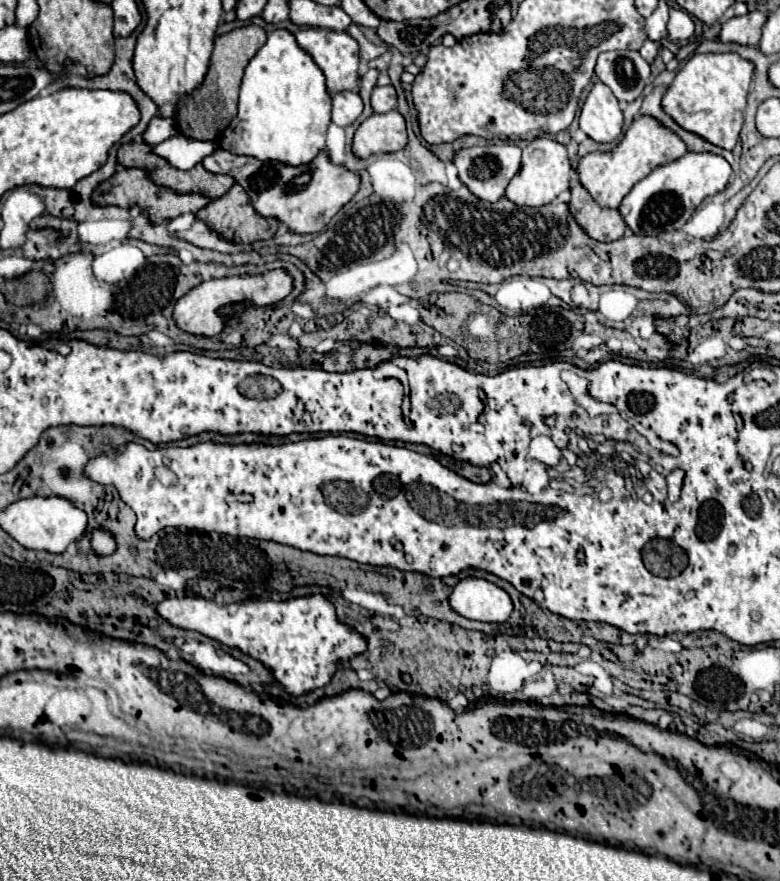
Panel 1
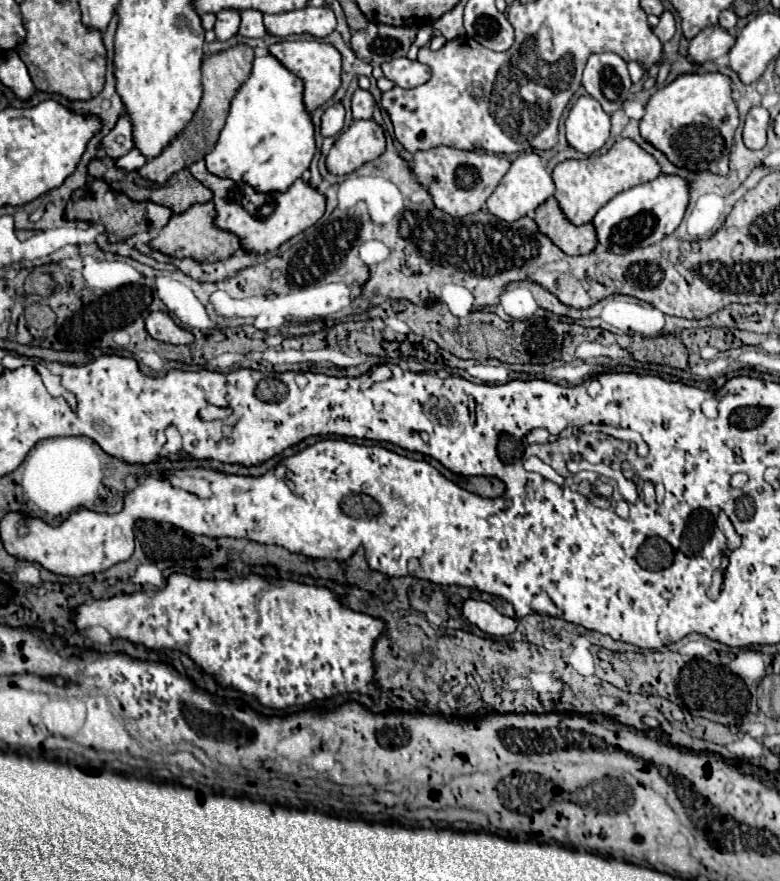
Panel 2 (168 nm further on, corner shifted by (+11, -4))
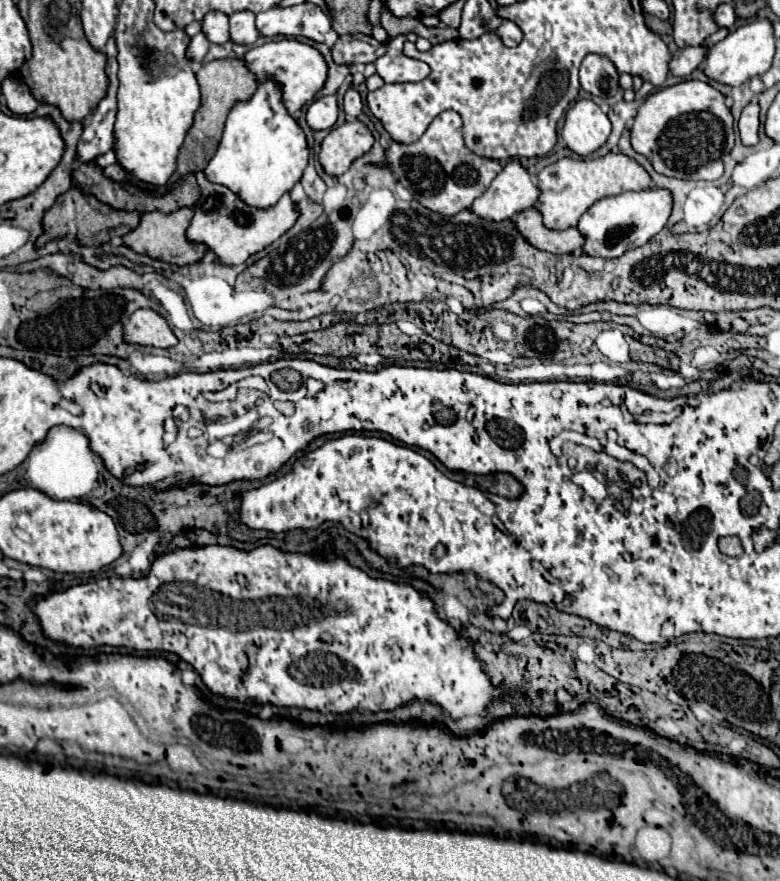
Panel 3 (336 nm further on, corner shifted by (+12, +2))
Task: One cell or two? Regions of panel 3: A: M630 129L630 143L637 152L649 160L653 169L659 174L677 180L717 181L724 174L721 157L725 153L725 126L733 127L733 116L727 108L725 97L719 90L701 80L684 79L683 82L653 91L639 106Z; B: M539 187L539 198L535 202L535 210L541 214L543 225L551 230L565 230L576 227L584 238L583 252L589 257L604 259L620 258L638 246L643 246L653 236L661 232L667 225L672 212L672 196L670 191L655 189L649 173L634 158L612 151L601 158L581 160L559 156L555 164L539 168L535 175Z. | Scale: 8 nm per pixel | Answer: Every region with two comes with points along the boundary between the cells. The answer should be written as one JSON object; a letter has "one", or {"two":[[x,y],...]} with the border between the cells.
{"A":"one","B":{"two":[[651,187],[623,191],[597,200],[579,218],[576,227]]}}

